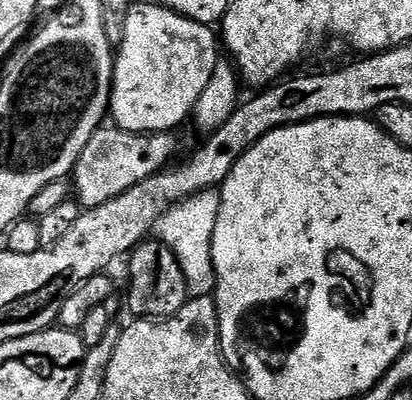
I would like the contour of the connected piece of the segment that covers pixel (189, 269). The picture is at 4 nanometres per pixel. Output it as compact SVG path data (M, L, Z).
M203 190L201 194L195 194L184 202L177 202L175 206L168 207L154 227L155 237L165 242L170 252L174 252L186 276L188 293L196 300L207 299L216 288L212 241L214 240L214 224L218 224L219 211L219 193L216 190Z

